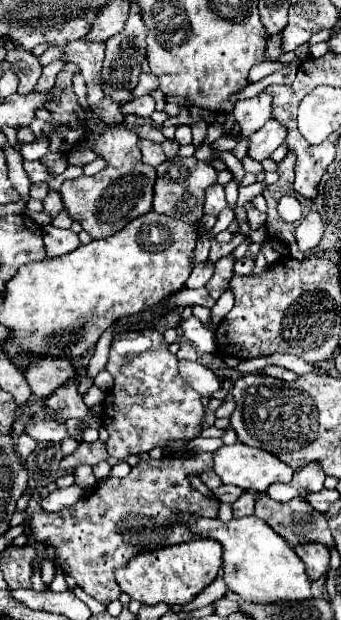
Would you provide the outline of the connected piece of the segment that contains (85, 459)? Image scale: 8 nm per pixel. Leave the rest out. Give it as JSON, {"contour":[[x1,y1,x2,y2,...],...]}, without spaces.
{"contour":[[100,439,94,441,94,443,82,441,74,453,66,455,66,457,60,461,60,469,62,469,62,471,74,471,74,469,76,469,78,465,82,465,82,463,96,465,96,463,106,461,106,459,108,459,106,443,102,443]]}

